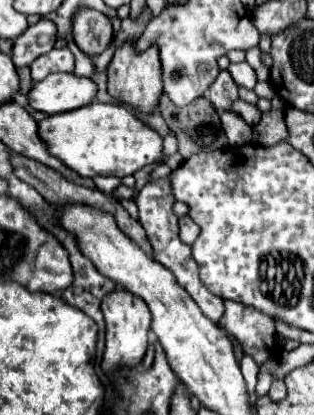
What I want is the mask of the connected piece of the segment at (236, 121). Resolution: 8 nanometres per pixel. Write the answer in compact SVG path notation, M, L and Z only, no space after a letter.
M223 111L220 120L229 145L240 147L252 141L252 127L236 113Z

